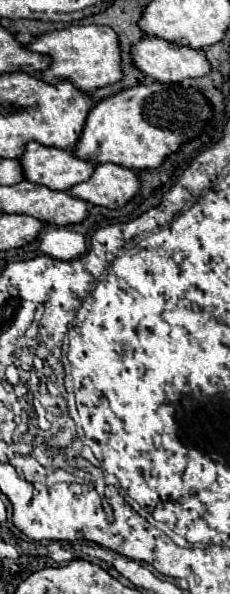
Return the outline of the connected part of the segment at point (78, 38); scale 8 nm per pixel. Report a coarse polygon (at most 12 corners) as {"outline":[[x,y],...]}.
{"outline":[[106,25],[38,35],[42,75],[94,91],[122,79],[118,37]]}

